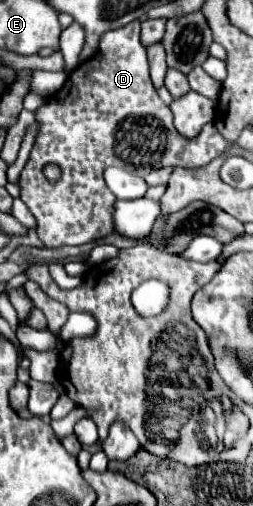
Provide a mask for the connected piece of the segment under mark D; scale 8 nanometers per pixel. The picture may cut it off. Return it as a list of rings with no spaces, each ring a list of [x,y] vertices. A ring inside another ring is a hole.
[[[131,21],[121,29],[113,29],[101,35],[99,53],[79,63],[69,75],[65,85],[47,97],[45,105],[35,111],[35,121],[39,123],[39,131],[35,135],[35,143],[31,149],[31,157],[21,173],[19,189],[21,201],[37,219],[37,233],[43,243],[65,243],[65,245],[85,245],[95,239],[103,239],[113,233],[113,193],[105,189],[103,171],[111,165],[133,171],[141,177],[147,173],[173,165],[173,167],[203,167],[213,157],[221,155],[229,143],[221,137],[213,123],[205,125],[195,141],[185,141],[173,129],[173,113],[159,99],[157,91],[149,81],[149,63],[147,51],[139,41],[139,21]],[[45,165],[57,165],[61,169],[61,177],[51,183],[43,175]]]

